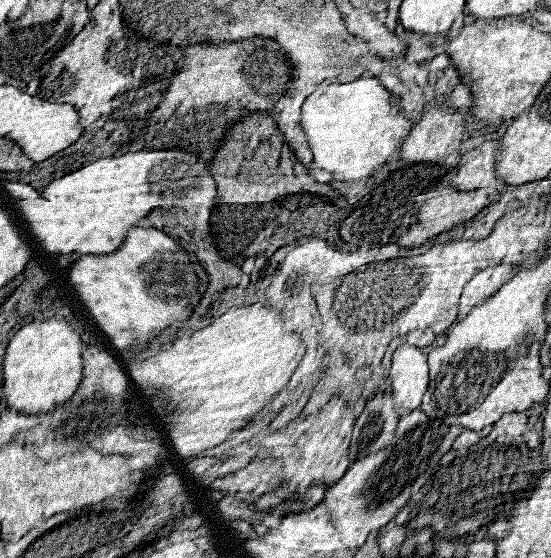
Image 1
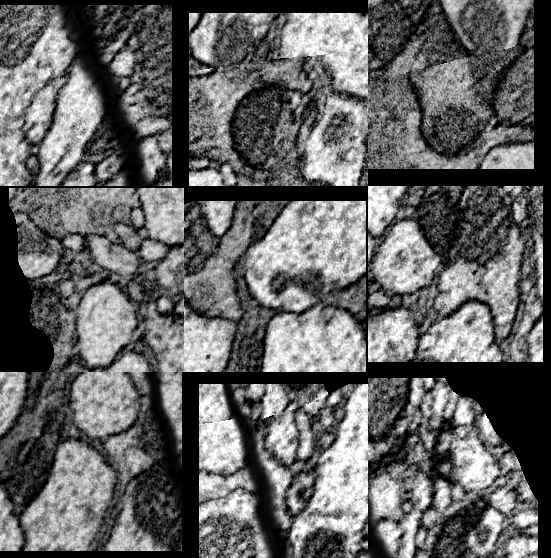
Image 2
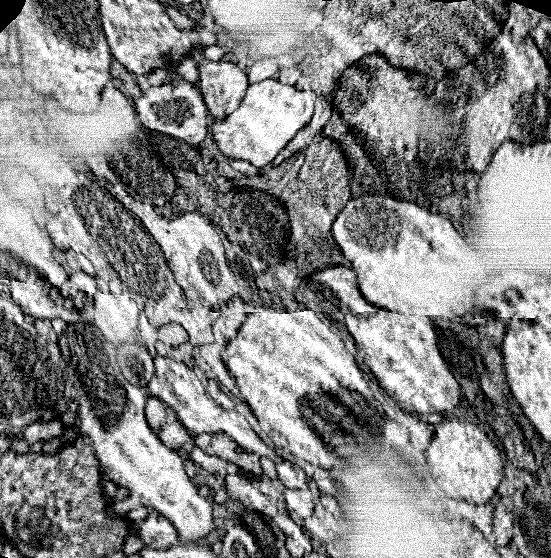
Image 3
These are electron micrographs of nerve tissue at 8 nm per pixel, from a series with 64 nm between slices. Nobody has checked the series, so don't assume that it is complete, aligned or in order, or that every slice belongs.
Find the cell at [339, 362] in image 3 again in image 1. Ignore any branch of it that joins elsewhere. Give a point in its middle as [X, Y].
[192, 401]

